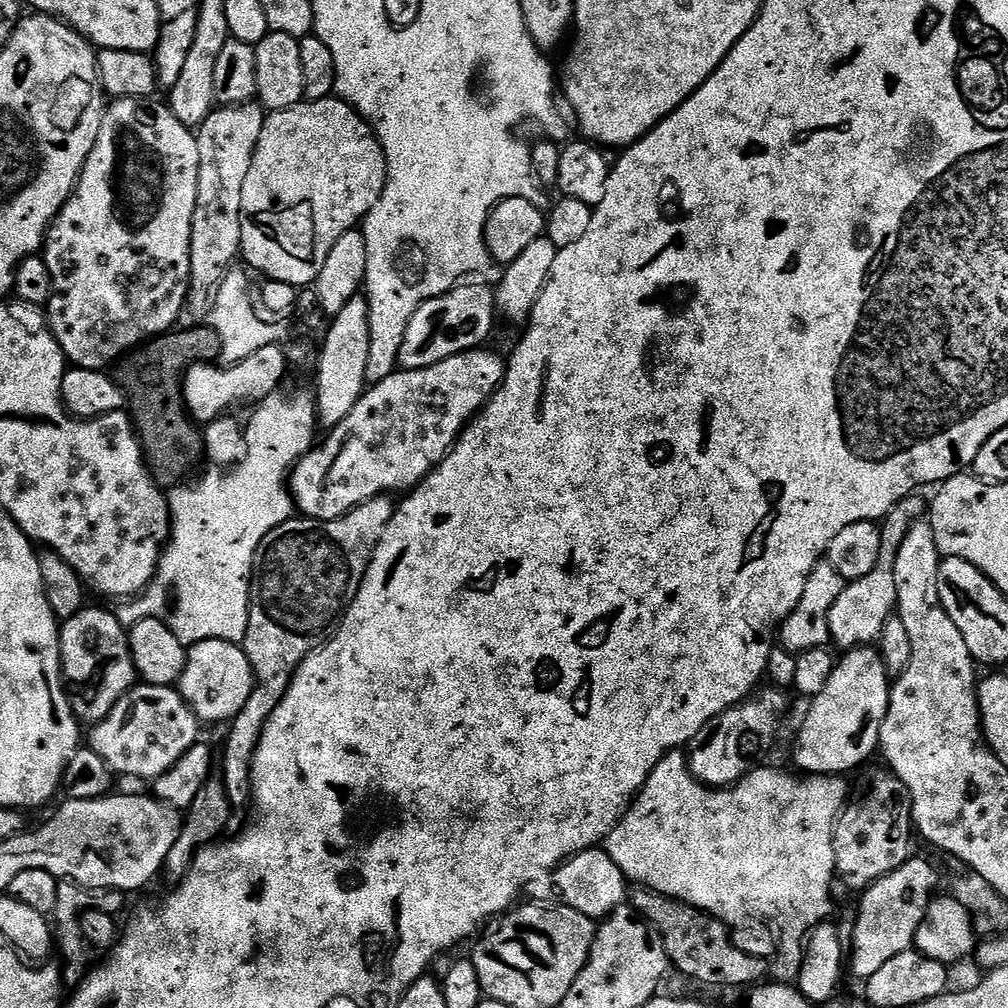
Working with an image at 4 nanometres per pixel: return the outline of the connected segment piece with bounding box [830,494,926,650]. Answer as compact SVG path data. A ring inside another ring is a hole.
M913 494L901 500L879 525L882 538L882 550L878 558L878 566L870 570L862 578L845 583L842 594L834 602L830 610L830 626L832 627L831 643L837 644L840 650L872 646L877 643L886 626L886 622L897 611L896 582L894 580L894 566L896 555L917 518L926 512L926 500L923 495ZM916 516L916 517L915 517Z

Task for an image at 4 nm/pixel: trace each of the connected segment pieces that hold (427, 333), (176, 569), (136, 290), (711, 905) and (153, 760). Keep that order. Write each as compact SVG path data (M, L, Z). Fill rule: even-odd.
M472 282L461 283L449 292L443 292L418 306L402 338L398 361L401 369L434 366L454 354L471 352L473 348L485 343L484 339L491 334L492 327L498 321L496 294L491 287L487 288L484 284L468 283Z
M277 390L272 395L267 396L265 400L259 401L257 408L260 409L249 418L248 424L246 420L246 427L243 431L245 441L248 444L248 452L239 464L235 467L229 467L227 470L212 470L214 472L206 473L197 484L192 484L189 488L177 486L167 493L170 535L166 547L160 553L160 564L156 568L156 576L147 591L139 597L138 603L142 607L148 608L144 609L147 615L157 618L166 617L169 630L186 646L197 644L203 640L225 640L231 644L243 645L244 635L248 629L248 594L252 590L252 564L256 561L256 551L262 542L262 538L266 538L266 534L270 534L270 530L274 530L279 524L285 524L287 520L293 519L294 501L286 485L289 483L290 473L295 464L314 446L314 441L317 439L316 432L318 433L318 421L316 419L316 401L309 393L308 396L304 392L296 392L293 396L283 396L282 393L283 391Z
M119 98L113 99L104 109L104 117L100 123L94 146L86 158L83 170L80 171L80 181L76 183L72 196L62 206L56 215L56 221L48 229L44 238L42 255L46 262L46 270L50 270L52 293L46 305L46 319L48 329L54 334L58 346L64 351L64 359L69 365L77 368L107 369L115 365L125 354L141 347L165 332L173 331L177 327L176 319L180 311L186 308L186 301L190 291L190 234L194 222L194 206L198 202L198 142L197 133L172 113L167 103L156 101L156 98Z
M683 751L668 752L660 759L658 766L654 766L650 778L644 784L644 789L628 807L628 813L621 818L615 830L608 835L606 841L608 856L614 858L618 870L622 870L624 877L633 885L649 892L668 896L672 900L680 900L683 904L689 904L691 908L699 908L701 912L706 912L710 916L724 917L729 921L736 920L732 922L763 922L776 933L777 937L781 936L784 930L779 930L780 924L776 920L788 920L788 928L805 928L807 932L811 933L812 929L829 919L828 911L832 908L832 880L834 884L836 876L834 834L836 833L836 822L849 803L850 788L848 792L848 784L844 781L847 779L836 774L817 776L764 767L753 768L747 776L743 776L736 784L727 788L710 788L693 776L687 755Z
M143 682L137 683L136 687L131 688L110 710L110 714L104 720L91 725L89 734L86 736L87 747L98 754L106 762L106 766L111 768L117 777L137 776L140 780L155 782L159 776L166 774L190 751L201 739L200 728L202 721L196 716L192 707L180 697L179 691L172 686L154 686Z

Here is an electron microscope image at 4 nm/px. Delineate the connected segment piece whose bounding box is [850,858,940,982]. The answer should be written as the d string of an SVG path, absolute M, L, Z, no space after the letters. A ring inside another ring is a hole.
M913 858L886 878L863 889L860 909L856 912L856 925L850 940L850 972L866 982L890 958L909 951L915 945L918 926L933 900L940 884L940 872L928 860ZM933 891L933 892L932 892Z

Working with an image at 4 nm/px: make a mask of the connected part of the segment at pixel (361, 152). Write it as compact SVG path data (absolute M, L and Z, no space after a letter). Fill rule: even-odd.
M339 98L310 100L290 106L286 110L268 112L264 118L262 134L258 138L258 146L254 150L254 158L250 162L250 174L246 174L246 183L242 186L242 210L240 211L242 260L249 264L247 265L249 269L257 268L264 275L262 277L269 281L292 284L297 290L303 290L307 284L308 287L315 285L318 274L322 270L322 262L326 262L326 254L330 254L334 242L338 242L342 234L353 231L365 219L368 211L378 202L387 181L388 163L378 138L372 133L372 127L346 101Z

